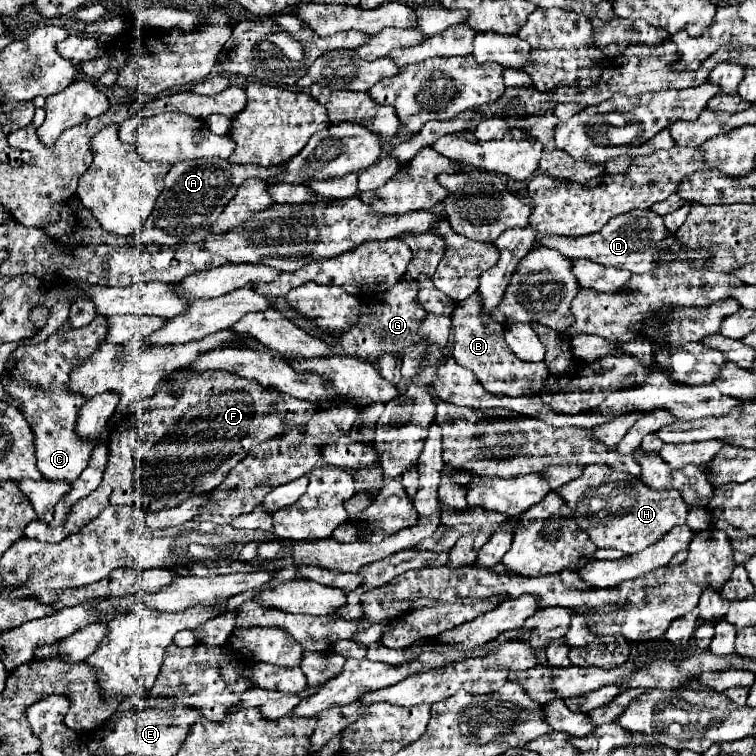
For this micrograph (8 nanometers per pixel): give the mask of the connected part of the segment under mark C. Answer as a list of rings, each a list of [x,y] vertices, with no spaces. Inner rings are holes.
[[[96,317],[92,325],[86,325],[84,329],[68,329],[68,323],[64,323],[48,341],[38,345],[20,345],[6,363],[2,385],[24,405],[24,417],[34,433],[38,471],[46,481],[72,483],[88,467],[94,445],[80,445],[80,437],[76,437],[74,431],[76,413],[86,399],[68,391],[68,379],[70,369],[88,359],[104,341],[104,321],[106,317]],[[30,385],[40,385],[40,389],[32,389]]]

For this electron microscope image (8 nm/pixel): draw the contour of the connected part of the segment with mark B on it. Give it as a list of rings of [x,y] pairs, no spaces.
[[[478,291],[458,303],[450,315],[452,319],[452,357],[458,365],[470,369],[478,383],[496,395],[520,397],[520,395],[538,395],[544,387],[550,371],[544,361],[540,363],[526,363],[518,359],[504,341],[504,327],[492,319],[490,313],[484,313],[484,303],[480,301]]]

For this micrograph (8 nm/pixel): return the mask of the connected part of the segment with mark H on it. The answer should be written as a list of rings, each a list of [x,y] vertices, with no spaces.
[[[588,465],[576,481],[554,489],[554,493],[560,495],[572,509],[576,525],[590,535],[596,547],[620,549],[626,555],[632,555],[660,541],[672,527],[686,523],[688,507],[680,493],[672,489],[654,491],[640,481],[634,487],[624,489],[618,489],[616,483],[614,469],[608,469],[606,465]]]

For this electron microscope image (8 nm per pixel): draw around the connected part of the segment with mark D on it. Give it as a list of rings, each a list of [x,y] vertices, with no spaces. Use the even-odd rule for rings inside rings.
[[[634,209],[632,213],[626,213],[624,217],[614,217],[596,235],[588,235],[588,237],[542,237],[540,245],[556,249],[570,259],[590,259],[590,261],[600,263],[604,267],[628,269],[630,273],[646,273],[648,269],[654,269],[652,249],[656,249],[656,243],[660,243],[666,235],[668,235],[668,229],[664,227],[664,221],[660,215],[656,215],[654,211],[648,211],[648,209],[646,211]]]

